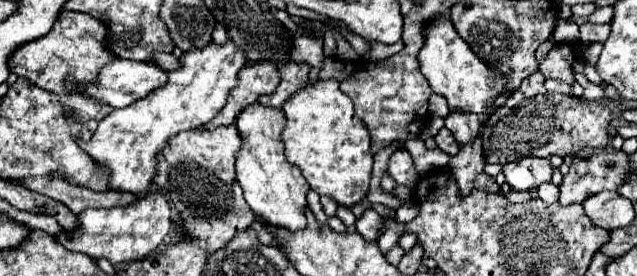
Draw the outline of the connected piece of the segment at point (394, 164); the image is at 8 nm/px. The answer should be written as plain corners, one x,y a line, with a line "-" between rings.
397,149
391,159
389,159
389,169
387,173
399,183
399,185
405,185
409,189
413,189
419,181
419,173
415,171
413,167
413,159
411,155
405,151
405,149

